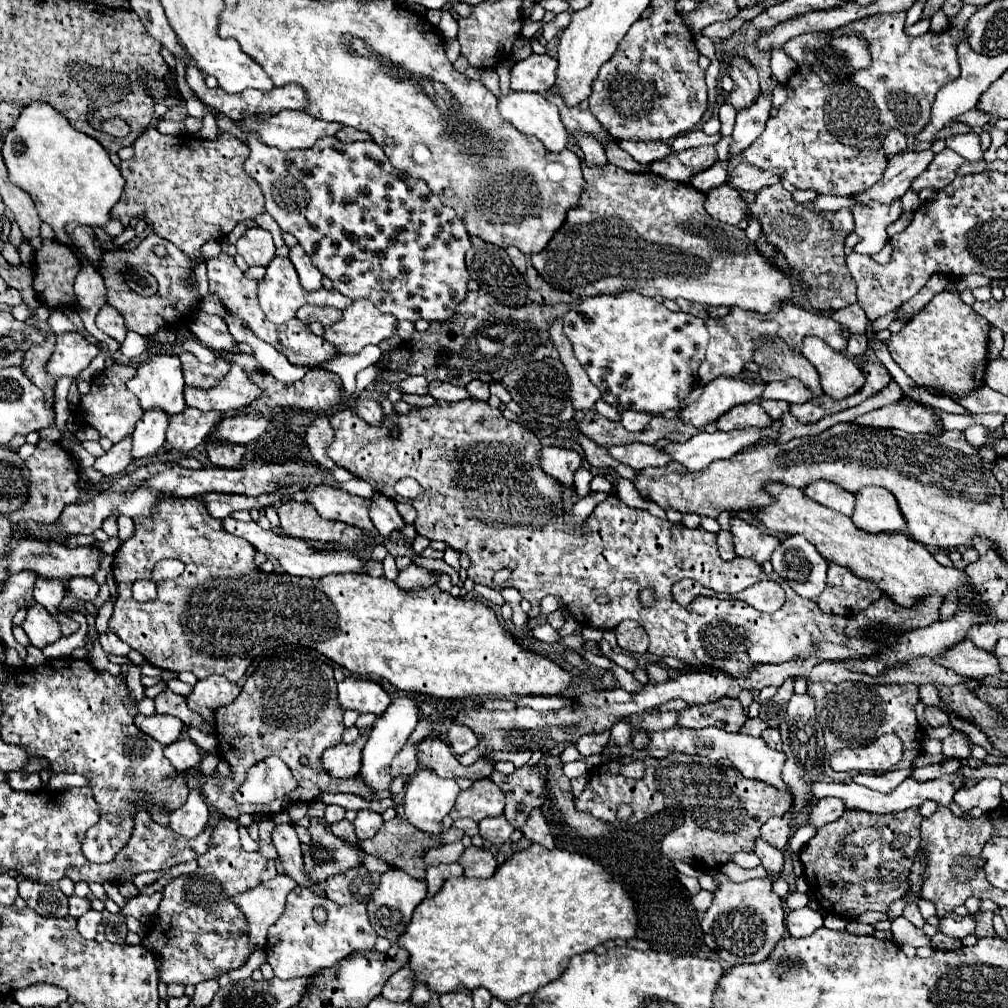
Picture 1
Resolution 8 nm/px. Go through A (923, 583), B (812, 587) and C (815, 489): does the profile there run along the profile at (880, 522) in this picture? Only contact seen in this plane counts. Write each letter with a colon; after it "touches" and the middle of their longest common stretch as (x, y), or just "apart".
A: touches (875, 532)
B: apart
C: touches (854, 506)

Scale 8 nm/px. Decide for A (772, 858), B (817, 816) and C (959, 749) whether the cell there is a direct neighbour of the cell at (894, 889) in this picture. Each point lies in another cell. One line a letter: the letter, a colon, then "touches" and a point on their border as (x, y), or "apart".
A: apart
B: touches (832, 820)
C: apart

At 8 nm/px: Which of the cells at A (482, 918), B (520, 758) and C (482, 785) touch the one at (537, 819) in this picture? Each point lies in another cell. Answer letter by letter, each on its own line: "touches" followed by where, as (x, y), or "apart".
A: touches (542, 846)
B: apart
C: apart

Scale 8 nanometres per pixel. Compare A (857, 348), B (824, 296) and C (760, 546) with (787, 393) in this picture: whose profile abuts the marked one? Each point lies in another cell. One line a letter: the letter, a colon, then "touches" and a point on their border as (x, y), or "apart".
A: apart
B: apart
C: apart

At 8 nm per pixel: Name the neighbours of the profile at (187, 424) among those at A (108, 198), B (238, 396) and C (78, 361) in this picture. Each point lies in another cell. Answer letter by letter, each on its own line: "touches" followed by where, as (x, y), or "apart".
A: apart
B: touches (207, 410)
C: apart

